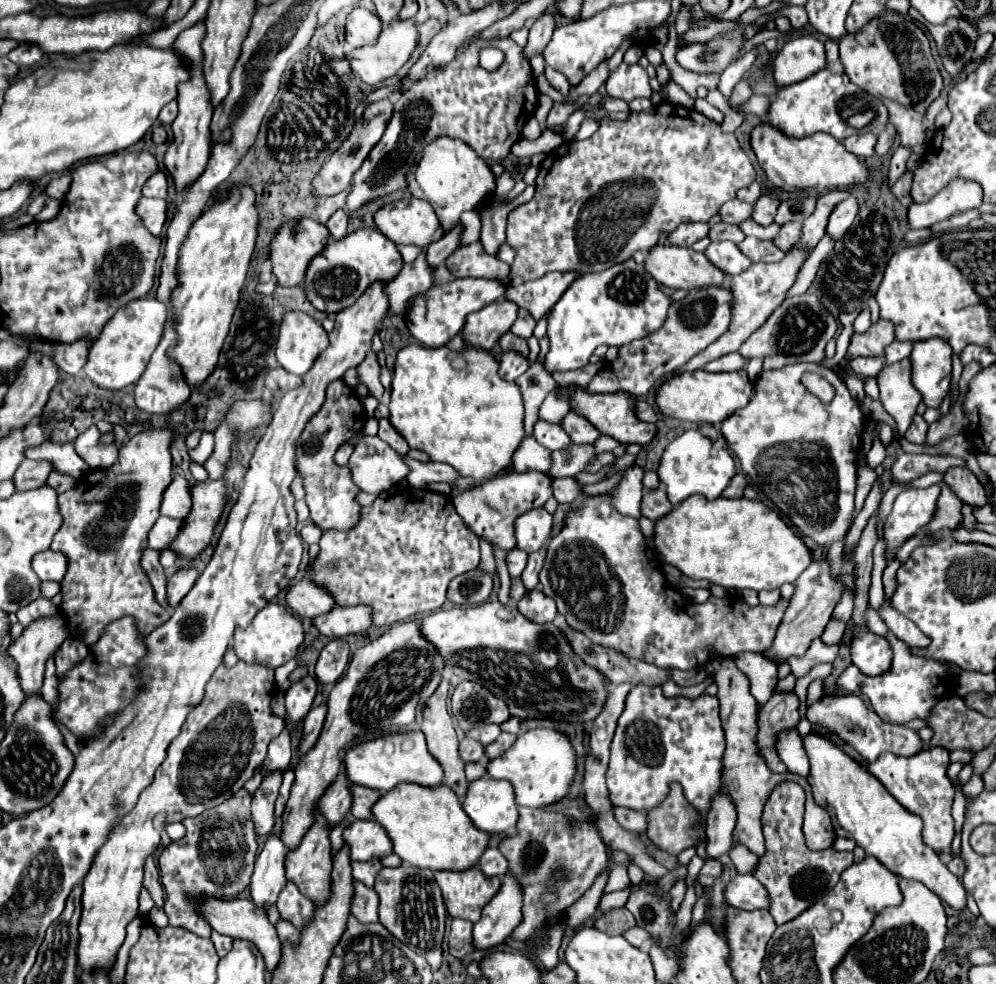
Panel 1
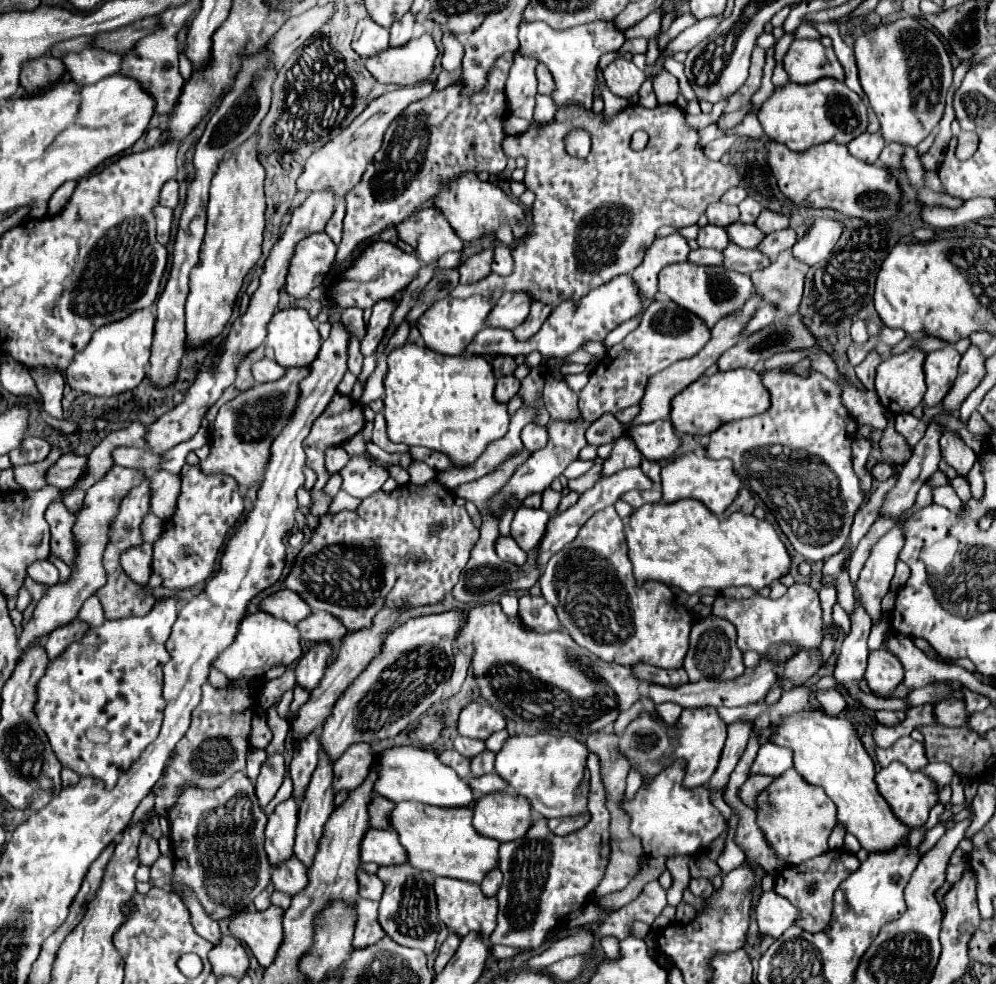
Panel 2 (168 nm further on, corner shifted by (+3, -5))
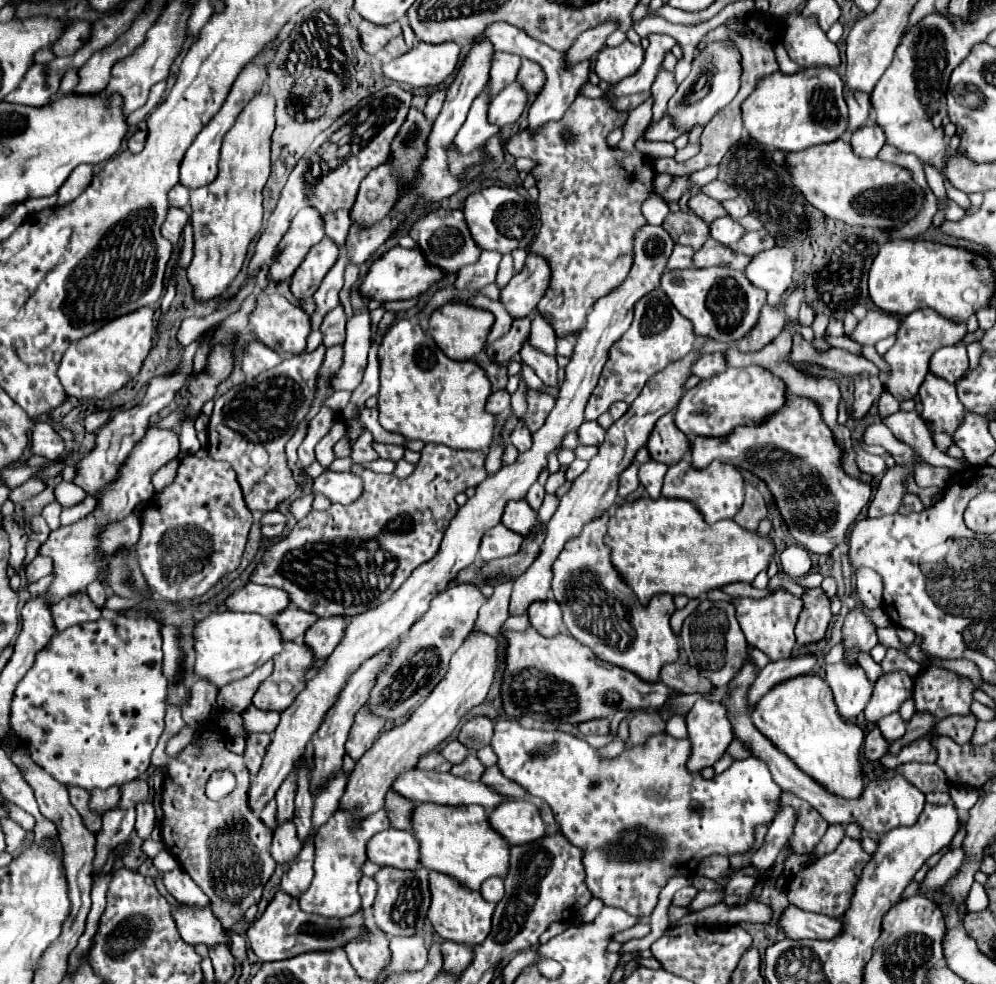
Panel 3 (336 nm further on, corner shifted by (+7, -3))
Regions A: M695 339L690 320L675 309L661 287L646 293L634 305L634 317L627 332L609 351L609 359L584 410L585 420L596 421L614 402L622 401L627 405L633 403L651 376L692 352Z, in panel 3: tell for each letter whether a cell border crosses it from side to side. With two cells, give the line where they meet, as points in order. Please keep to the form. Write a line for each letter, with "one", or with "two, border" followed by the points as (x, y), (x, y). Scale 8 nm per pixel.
A: one

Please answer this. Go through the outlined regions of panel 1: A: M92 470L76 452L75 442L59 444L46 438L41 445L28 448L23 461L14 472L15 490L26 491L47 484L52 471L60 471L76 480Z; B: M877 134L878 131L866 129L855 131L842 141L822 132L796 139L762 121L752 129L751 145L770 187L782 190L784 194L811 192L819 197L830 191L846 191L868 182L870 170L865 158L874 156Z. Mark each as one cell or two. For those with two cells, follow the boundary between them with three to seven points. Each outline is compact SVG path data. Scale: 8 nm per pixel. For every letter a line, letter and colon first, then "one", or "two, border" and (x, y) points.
A: two, border (25, 458), (46, 459), (53, 465), (55, 470)
B: two, border (842, 141), (841, 143), (850, 152), (864, 160)

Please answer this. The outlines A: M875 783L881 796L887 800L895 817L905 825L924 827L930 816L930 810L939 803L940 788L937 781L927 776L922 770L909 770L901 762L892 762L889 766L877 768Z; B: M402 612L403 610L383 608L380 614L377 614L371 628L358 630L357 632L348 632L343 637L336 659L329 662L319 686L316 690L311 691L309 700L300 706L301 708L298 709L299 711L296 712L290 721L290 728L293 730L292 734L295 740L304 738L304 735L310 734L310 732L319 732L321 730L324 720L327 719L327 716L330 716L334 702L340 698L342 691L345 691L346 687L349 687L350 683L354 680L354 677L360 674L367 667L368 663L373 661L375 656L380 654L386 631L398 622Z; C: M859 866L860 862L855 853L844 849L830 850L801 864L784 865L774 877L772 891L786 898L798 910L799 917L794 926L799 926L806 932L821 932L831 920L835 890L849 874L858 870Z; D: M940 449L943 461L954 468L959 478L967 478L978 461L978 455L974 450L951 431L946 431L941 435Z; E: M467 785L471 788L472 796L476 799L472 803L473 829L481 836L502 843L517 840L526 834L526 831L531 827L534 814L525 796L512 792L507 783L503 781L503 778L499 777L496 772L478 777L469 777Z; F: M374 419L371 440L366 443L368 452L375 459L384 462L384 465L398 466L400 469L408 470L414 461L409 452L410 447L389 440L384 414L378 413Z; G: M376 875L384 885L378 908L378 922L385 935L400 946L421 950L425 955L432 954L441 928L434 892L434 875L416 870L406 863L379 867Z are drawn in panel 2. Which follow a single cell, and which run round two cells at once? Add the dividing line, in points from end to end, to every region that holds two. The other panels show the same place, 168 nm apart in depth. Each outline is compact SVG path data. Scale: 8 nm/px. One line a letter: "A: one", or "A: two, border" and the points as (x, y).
A: one
B: one
C: one
D: one
E: two, border (508, 788), (487, 792), (475, 798)
F: two, border (370, 441), (389, 452), (408, 452)
G: one

